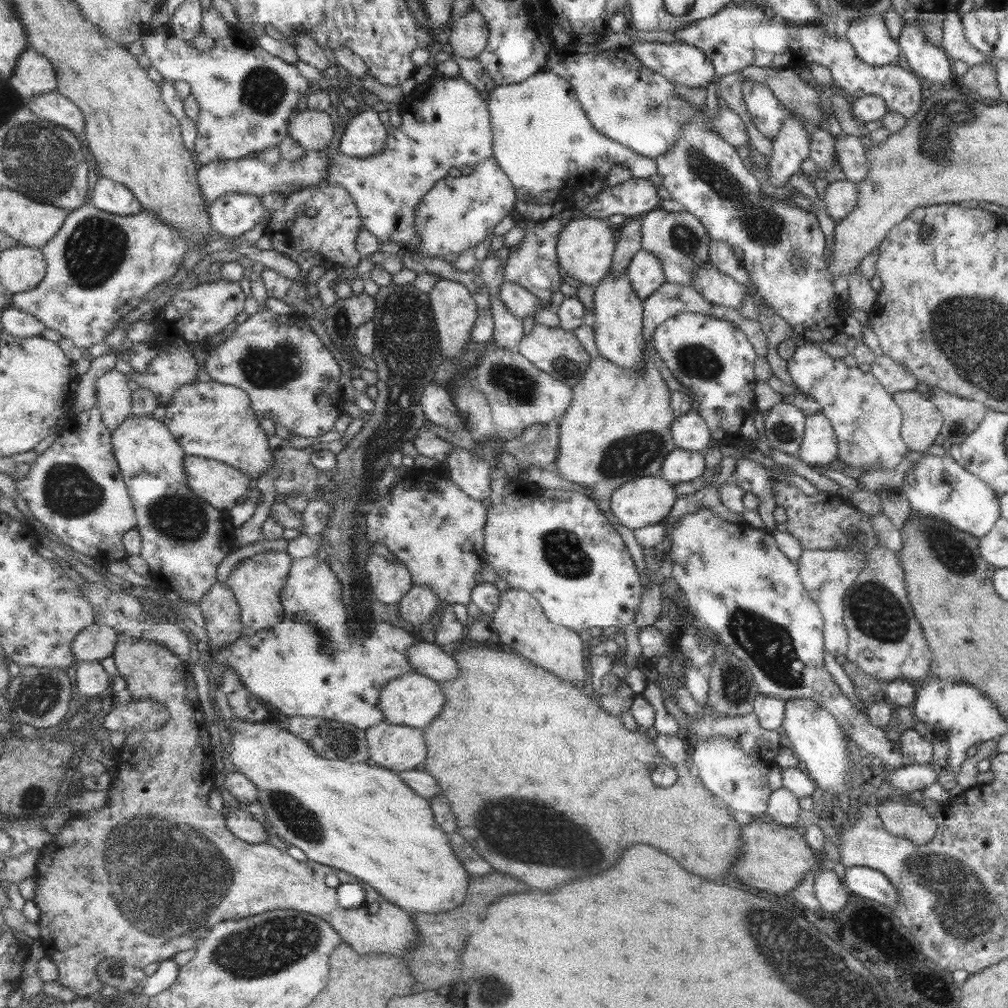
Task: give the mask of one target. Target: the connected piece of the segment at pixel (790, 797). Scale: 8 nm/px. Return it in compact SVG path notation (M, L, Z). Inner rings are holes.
M784 786L771 791L765 818L786 827L797 827L800 814L798 800L799 798Z

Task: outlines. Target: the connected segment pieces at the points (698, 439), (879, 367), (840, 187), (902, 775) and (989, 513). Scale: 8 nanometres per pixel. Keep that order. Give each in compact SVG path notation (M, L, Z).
M694 410L690 414L677 417L673 424L673 434L679 448L704 452L704 448L712 442L711 431L706 423Z
M886 355L874 359L870 372L891 395L896 391L915 390L919 384L914 373Z
M838 180L829 183L824 190L824 204L828 216L835 222L846 217L858 201L858 190L856 184L848 180Z
M908 763L904 767L892 769L886 780L896 790L908 794L915 790L922 790L936 782L939 770L920 763Z
M924 455L906 472L900 489L890 491L906 494L911 511L944 520L978 539L986 535L1001 517L999 496L994 490L950 456Z

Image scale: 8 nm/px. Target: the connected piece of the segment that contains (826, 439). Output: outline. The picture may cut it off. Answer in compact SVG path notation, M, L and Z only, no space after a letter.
M819 412L805 416L803 441L796 455L811 467L829 465L838 457L836 437L832 424L824 414Z

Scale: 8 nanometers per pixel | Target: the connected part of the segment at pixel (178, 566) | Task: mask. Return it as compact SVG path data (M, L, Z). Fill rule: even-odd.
M133 414L114 431L113 445L130 494L133 495L134 508L139 520L137 528L144 540L141 555L152 567L152 580L176 601L186 600L191 604L200 604L218 583L220 564L230 556L237 544L239 526L232 522L231 511L216 508L194 492L186 472L188 454L165 421L160 422L151 416Z

